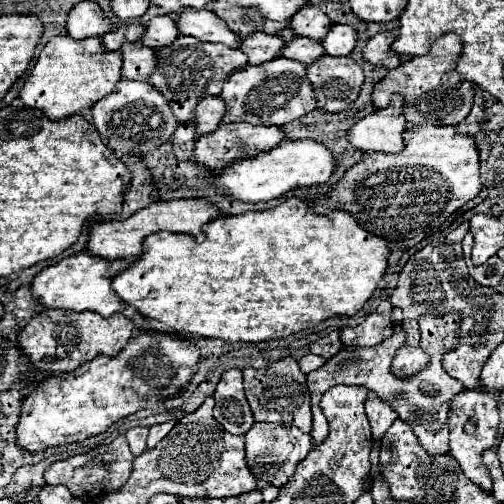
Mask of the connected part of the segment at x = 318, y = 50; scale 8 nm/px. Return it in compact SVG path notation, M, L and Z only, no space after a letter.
M295 38L283 48L283 56L303 62L303 64L311 64L311 62L317 62L321 56L325 56L325 52L323 52L323 44L319 40Z

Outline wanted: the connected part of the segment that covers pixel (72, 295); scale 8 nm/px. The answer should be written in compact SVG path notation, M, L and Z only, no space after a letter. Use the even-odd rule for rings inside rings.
M79 252L75 256L63 258L61 262L43 268L35 280L33 280L33 296L45 306L45 308L65 308L75 312L93 310L105 318L119 314L127 308L127 304L115 294L111 282L119 274L119 270L129 268L135 262L135 258L117 258L117 260L105 260L101 256L93 256L87 252Z

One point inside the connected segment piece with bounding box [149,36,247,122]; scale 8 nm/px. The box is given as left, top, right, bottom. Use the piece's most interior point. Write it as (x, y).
(188, 70)

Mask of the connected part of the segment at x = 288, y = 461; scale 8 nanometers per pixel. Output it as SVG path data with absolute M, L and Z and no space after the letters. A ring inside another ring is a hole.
M255 422L245 434L245 460L249 470L263 486L283 488L295 472L295 466L307 458L311 450L311 434L301 432L297 426L279 426L279 424L261 424Z

